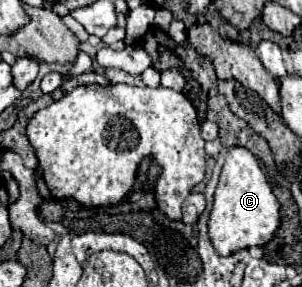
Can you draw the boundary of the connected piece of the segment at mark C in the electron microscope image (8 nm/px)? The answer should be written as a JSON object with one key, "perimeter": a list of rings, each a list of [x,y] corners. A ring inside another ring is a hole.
{"perimeter":[[[233,146],[227,152],[225,166],[215,188],[213,210],[209,216],[209,238],[221,256],[229,256],[241,248],[263,246],[279,226],[279,202],[271,192],[269,180],[263,174],[259,160],[243,146]]]}

